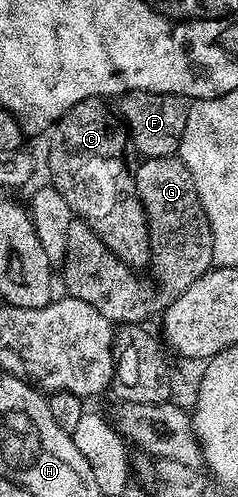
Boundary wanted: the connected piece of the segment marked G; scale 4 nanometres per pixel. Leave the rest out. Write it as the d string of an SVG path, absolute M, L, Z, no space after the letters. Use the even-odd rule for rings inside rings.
M177 156L145 158L140 162L142 164L135 168L137 193L145 203L149 223L149 259L157 288L144 284L137 277L140 275L117 258L84 220L74 218L67 230L64 291L95 306L103 318L112 320L117 326L145 324L152 312L160 313L174 298L183 294L195 278L203 278L203 274L214 267L211 226L200 204L190 170Z

